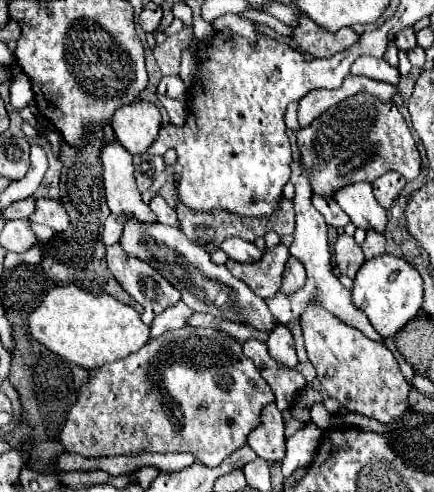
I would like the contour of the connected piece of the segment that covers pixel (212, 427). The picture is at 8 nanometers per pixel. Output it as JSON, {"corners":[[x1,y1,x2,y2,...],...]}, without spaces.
{"corners":[[184,326,180,330,172,330,168,334,162,334,160,338,152,338,150,342,146,342,138,352,134,352,132,356,124,358,124,360,116,360,112,364,88,370,88,382,80,388,78,392,78,400,72,406,64,430,60,432,60,444,68,450,68,452,76,452,84,458,100,458,100,456,114,456,114,454,134,454,134,452,190,452,194,454,198,460,202,460,206,466,218,466,224,458,228,458,232,452,236,452,238,448,242,448,246,444,246,436,248,432,258,424,258,416,260,410,268,404,274,402,274,394,270,390,270,386,264,382,264,378,258,374,256,366,250,362,250,358,246,358,242,354,242,346,232,340,230,336,226,336,220,330,200,330,200,328,192,328,192,326]]}

